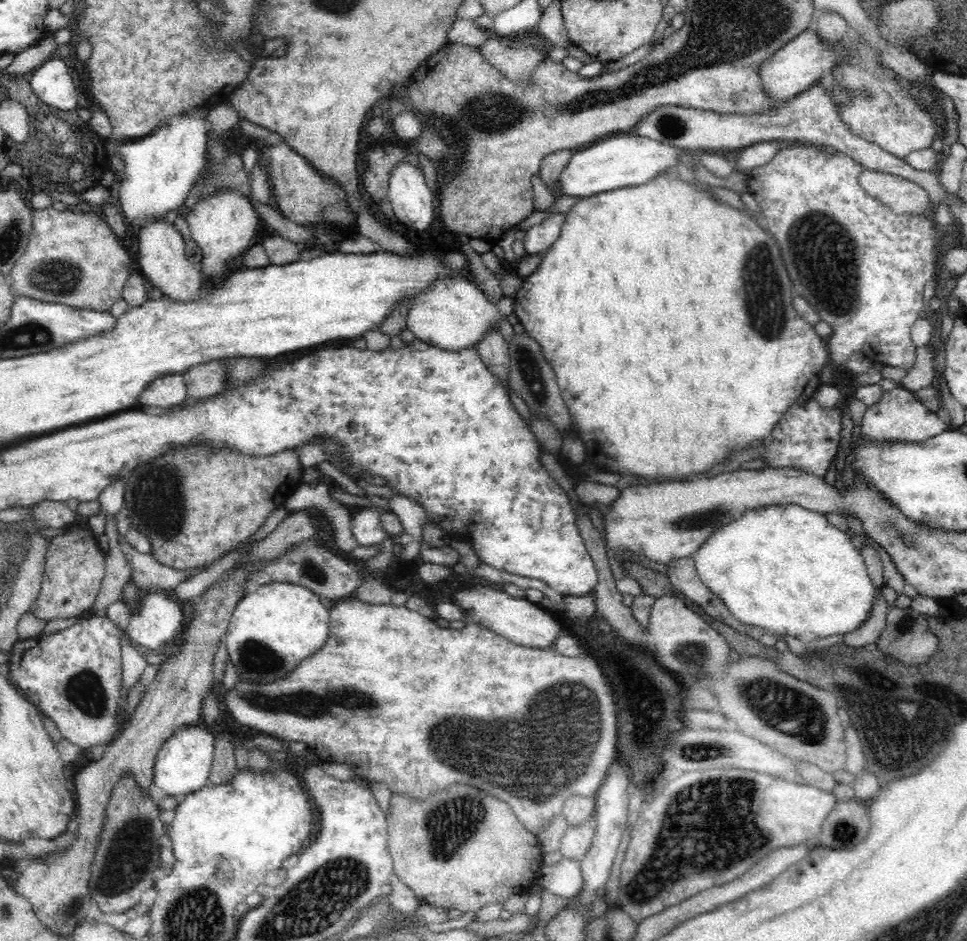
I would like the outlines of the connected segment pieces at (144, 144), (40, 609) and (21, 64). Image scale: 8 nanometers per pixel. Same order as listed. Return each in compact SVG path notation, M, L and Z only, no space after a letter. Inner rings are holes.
M178 112L178 116L168 115L168 122L166 122L166 126L164 128L160 128L160 130L154 130L150 135L146 137L142 137L142 140L132 140L132 144L122 144L121 142L116 142L116 147L118 147L118 154L120 154L125 162L125 168L123 173L120 174L120 186L118 191L118 204L120 204L120 210L122 210L122 214L124 214L124 221L127 223L128 228L132 230L138 230L138 224L143 219L143 215L146 214L147 211L150 213L161 213L165 211L165 214L168 212L172 212L172 210L178 210L182 204L184 204L184 200L186 200L186 196L188 192L190 192L194 182L196 182L197 178L202 169L206 164L205 160L208 156L208 146L206 146L206 132L208 132L208 128L206 128L206 118L188 118L188 112Z
M74 521L65 532L45 542L44 574L41 589L31 612L39 620L66 620L92 615L92 606L106 575L105 553L97 545L96 535L88 524Z
M48 34L46 38L42 39L42 42L35 43L34 46L17 53L12 63L5 68L6 74L12 75L12 77L31 74L36 67L46 61L46 57L56 48L57 44L54 42L53 34Z

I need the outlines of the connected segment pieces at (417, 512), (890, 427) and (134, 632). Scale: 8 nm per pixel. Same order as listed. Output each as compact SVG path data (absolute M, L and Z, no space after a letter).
M394 495L387 498L391 504L390 510L398 515L403 526L404 537L408 541L406 549L403 550L398 560L410 561L419 556L419 550L422 548L422 528L426 524L432 524L432 519L424 511L420 503L406 498L402 495Z
M904 388L884 392L878 404L866 408L861 427L866 435L872 435L876 440L926 440L948 429L936 413L926 410L916 394L906 392Z
M150 590L152 594L146 594L142 598L142 606L138 608L138 612L131 616L127 628L127 634L134 642L138 642L140 646L146 648L160 648L166 642L172 642L176 636L180 636L182 626L184 626L184 612L182 612L182 604L176 602L170 594L169 590Z

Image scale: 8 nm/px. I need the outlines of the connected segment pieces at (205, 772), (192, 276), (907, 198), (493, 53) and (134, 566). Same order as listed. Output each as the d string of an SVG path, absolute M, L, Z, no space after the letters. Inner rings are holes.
M198 723L183 725L162 745L154 763L154 784L168 796L182 796L200 790L208 782L213 762L214 734Z
M166 220L150 222L148 226L142 224L140 230L140 262L142 274L156 286L158 290L169 298L190 299L192 295L198 294L202 286L201 271L196 270L187 258L184 258L184 239L174 226L168 226Z
M864 166L858 174L858 184L866 193L880 199L898 213L917 213L931 217L933 204L929 194L910 180L869 170Z
M488 39L481 44L480 49L484 57L496 67L500 67L510 79L525 77L532 67L545 60L544 55L538 49L508 47L500 43L498 39Z
M118 535L118 542L122 549L122 554L126 557L130 571L132 571L132 582L137 588L164 586L176 587L180 582L188 580L195 575L194 570L203 571L210 568L212 564L204 564L190 571L176 571L176 569L168 568L160 564L151 553L142 554L134 550L126 537Z

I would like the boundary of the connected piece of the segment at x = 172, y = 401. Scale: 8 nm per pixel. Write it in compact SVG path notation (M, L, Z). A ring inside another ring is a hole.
M184 374L162 375L140 393L138 403L148 408L176 406L188 400Z

